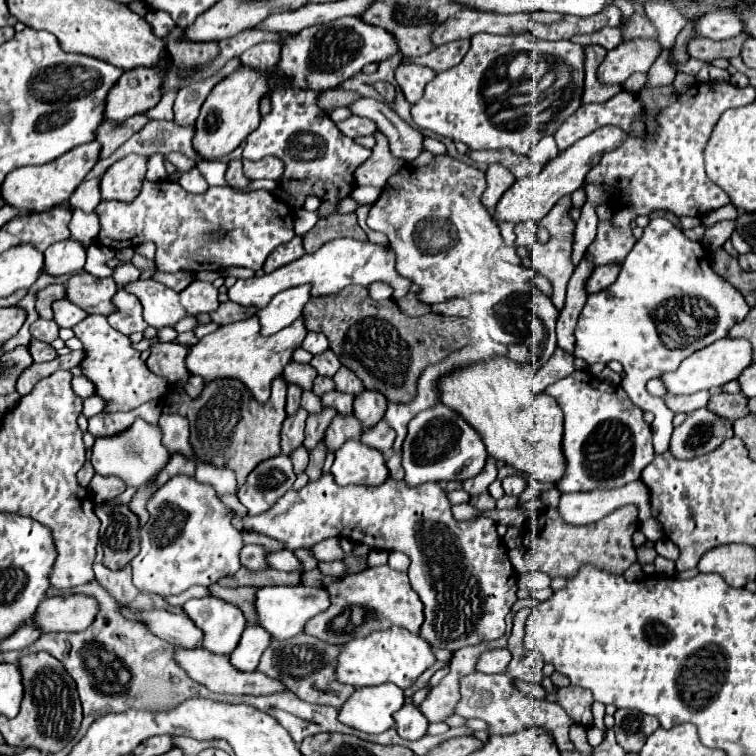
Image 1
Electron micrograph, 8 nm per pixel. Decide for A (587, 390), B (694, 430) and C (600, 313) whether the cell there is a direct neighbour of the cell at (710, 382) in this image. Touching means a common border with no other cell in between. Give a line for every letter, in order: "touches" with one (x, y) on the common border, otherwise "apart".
A: apart
B: apart
C: touches (692, 353)

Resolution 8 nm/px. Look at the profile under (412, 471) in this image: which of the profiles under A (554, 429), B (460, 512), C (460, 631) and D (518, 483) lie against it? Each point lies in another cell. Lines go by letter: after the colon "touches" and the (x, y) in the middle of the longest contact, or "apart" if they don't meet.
A: touches (468, 424)
B: apart
C: touches (418, 484)
D: apart

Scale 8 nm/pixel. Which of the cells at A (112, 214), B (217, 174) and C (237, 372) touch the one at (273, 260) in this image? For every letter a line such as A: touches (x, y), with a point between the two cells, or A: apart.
A: touches (276, 247)
B: apart
C: apart

